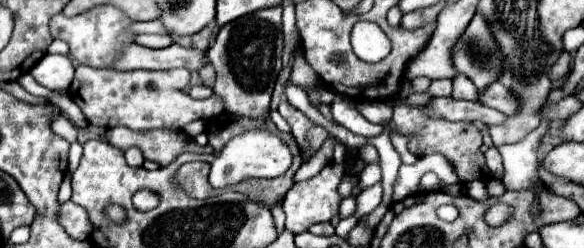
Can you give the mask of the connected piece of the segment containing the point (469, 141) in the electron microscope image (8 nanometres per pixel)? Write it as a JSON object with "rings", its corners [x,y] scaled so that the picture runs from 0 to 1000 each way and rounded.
{"rings":[[[678,423],[675,431],[675,472],[671,472],[678,528],[699,560],[699,609],[709,625],[736,625],[736,617],[757,617],[771,641],[771,657],[781,673],[781,698],[788,730],[808,730],[808,722],[825,722],[836,730],[839,698],[829,657],[829,625],[822,609],[825,585],[825,536],[808,488],[760,488],[760,480],[736,480],[726,464],[719,431],[702,431],[702,423]]]}

